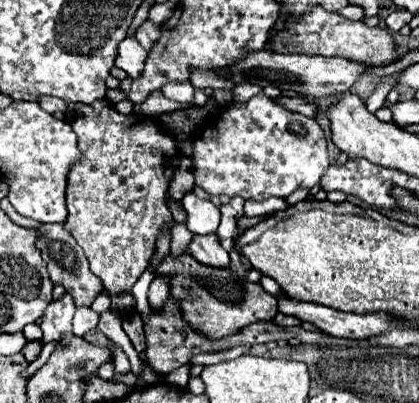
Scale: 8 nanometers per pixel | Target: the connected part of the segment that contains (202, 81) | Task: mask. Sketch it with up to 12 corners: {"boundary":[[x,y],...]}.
{"boundary":[[190,67],[194,87],[228,91],[232,81],[222,81],[218,73]]}

